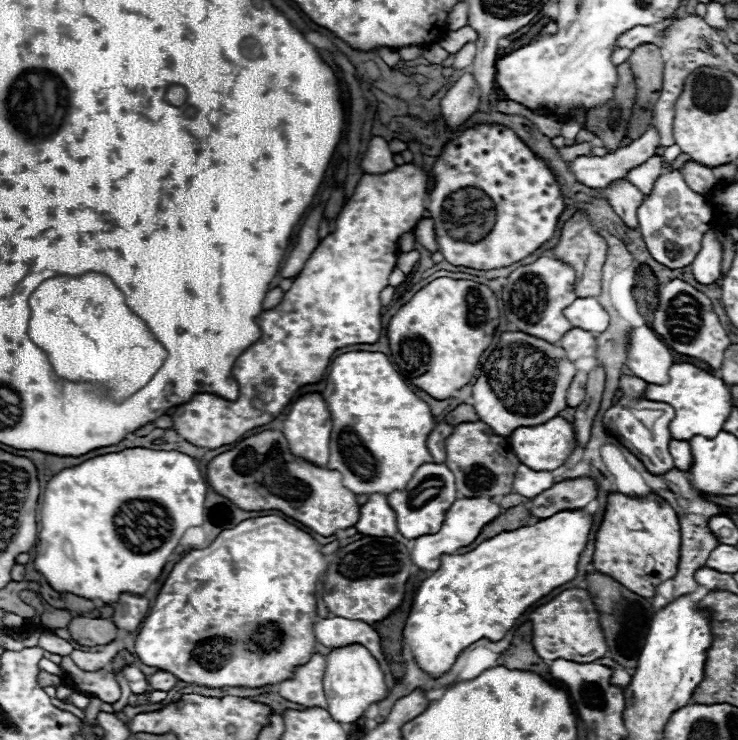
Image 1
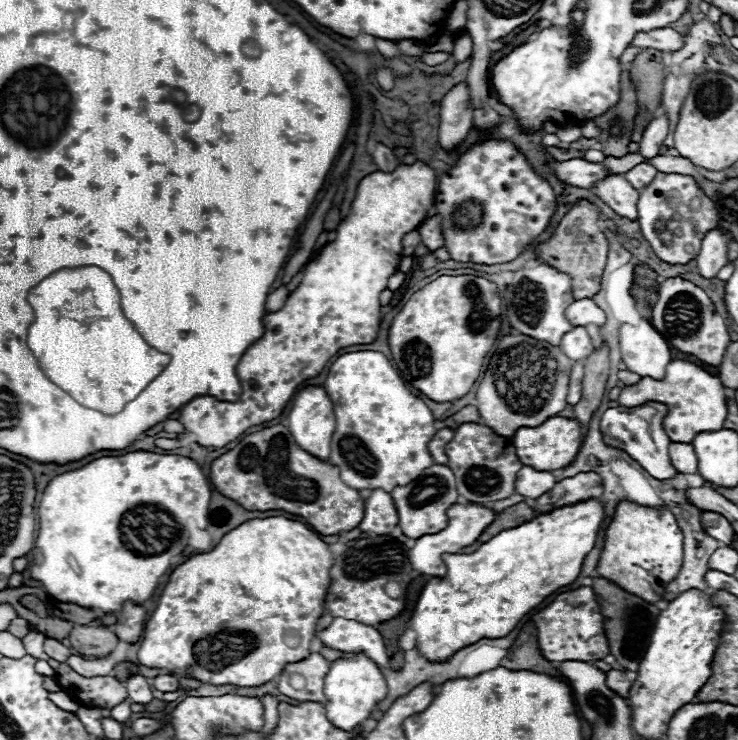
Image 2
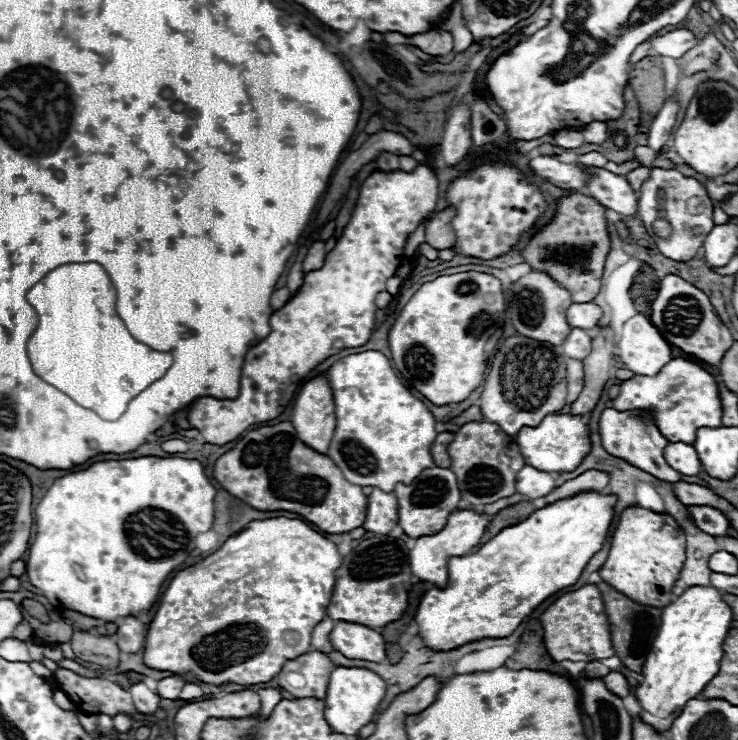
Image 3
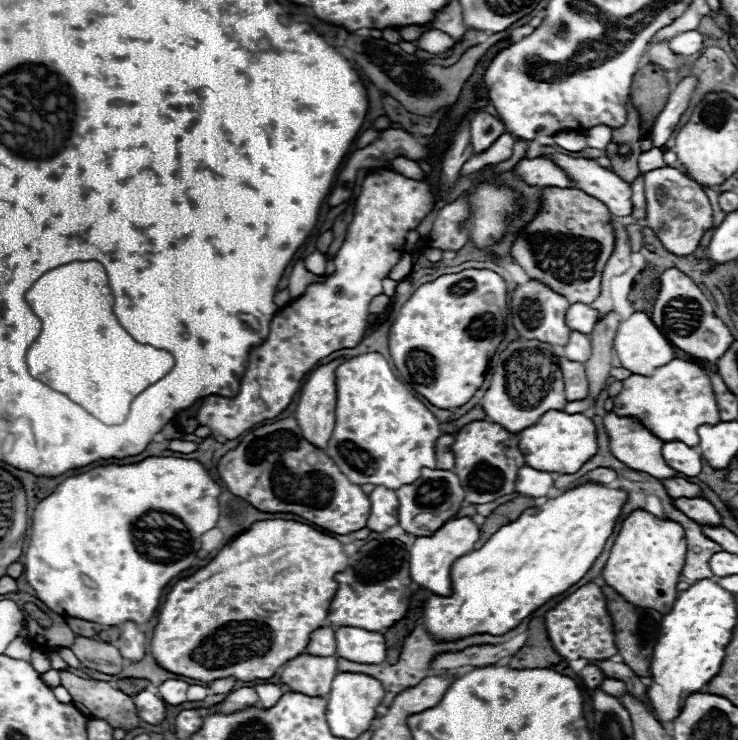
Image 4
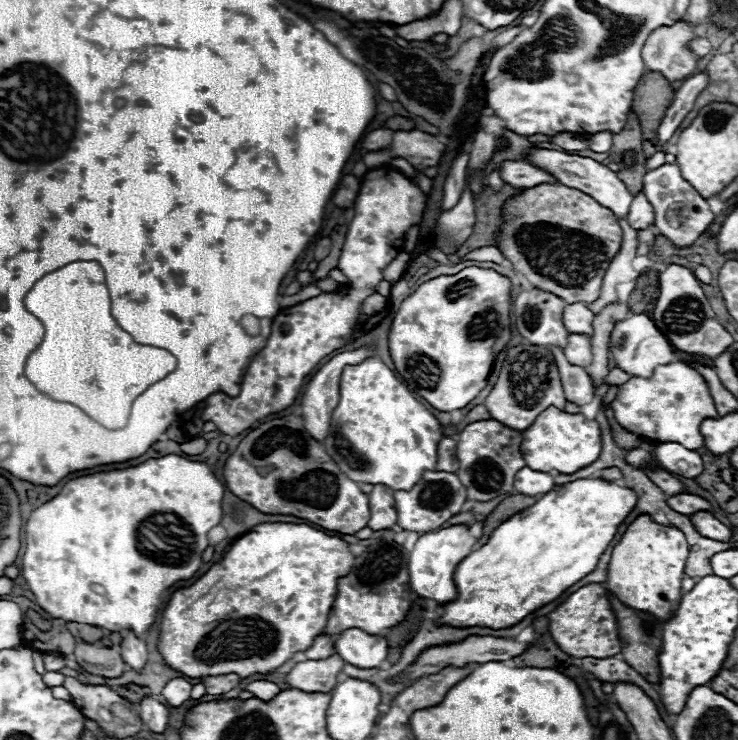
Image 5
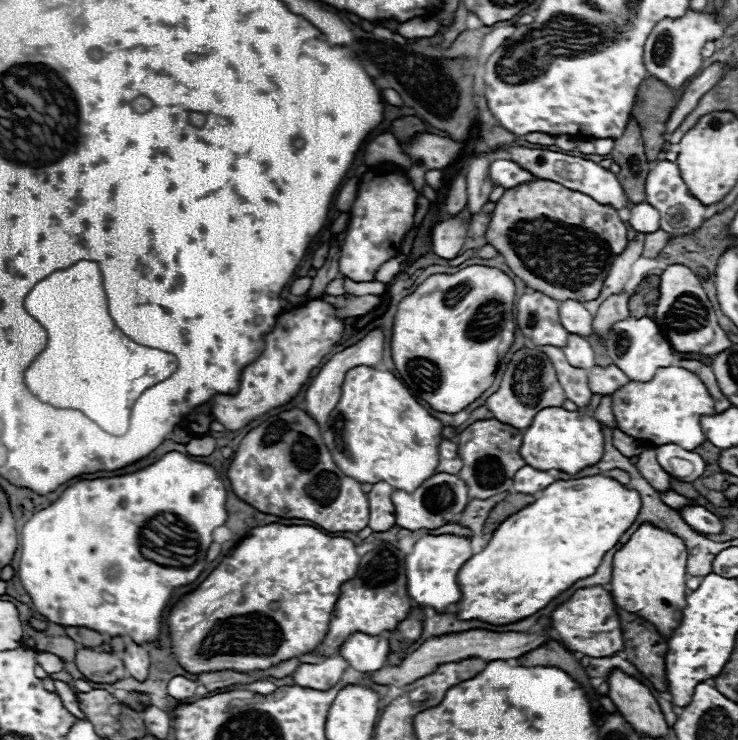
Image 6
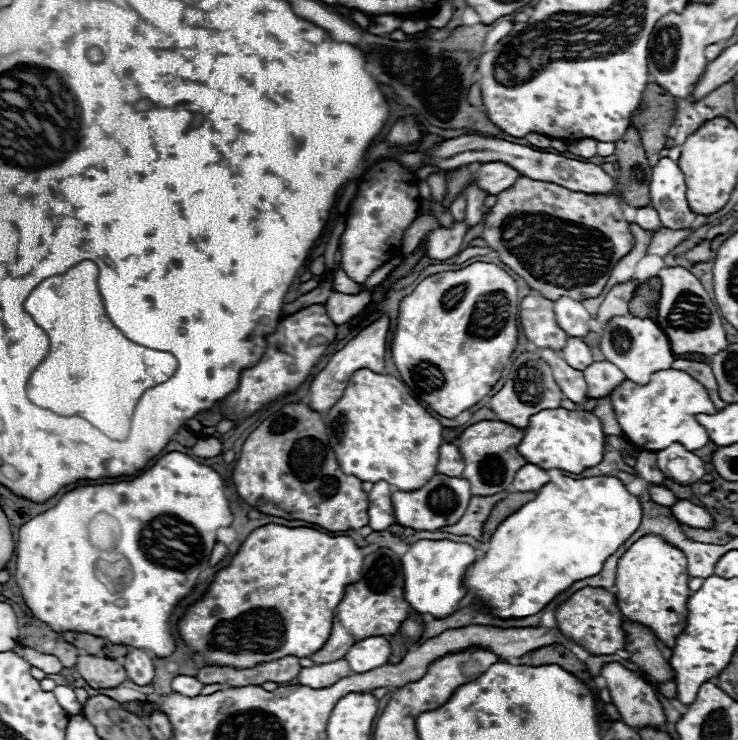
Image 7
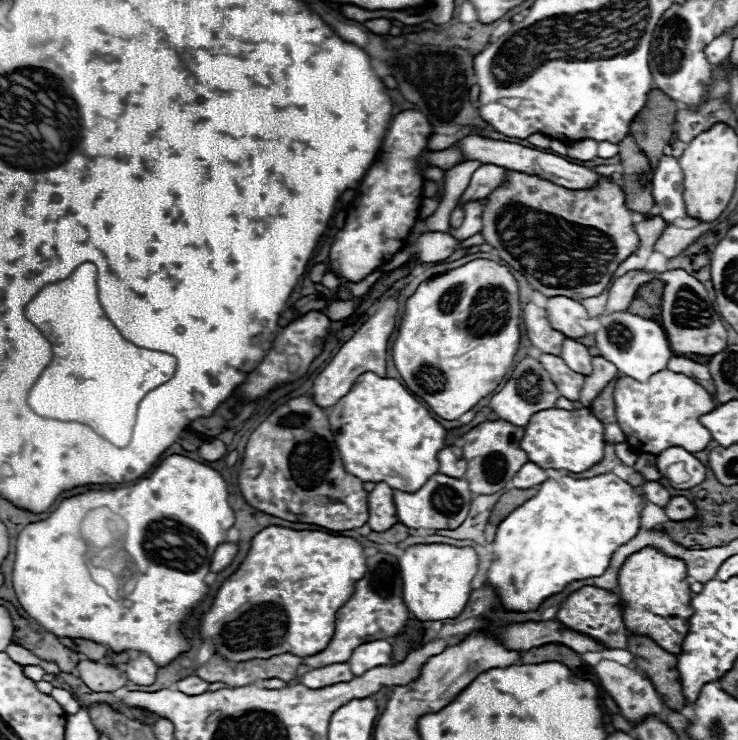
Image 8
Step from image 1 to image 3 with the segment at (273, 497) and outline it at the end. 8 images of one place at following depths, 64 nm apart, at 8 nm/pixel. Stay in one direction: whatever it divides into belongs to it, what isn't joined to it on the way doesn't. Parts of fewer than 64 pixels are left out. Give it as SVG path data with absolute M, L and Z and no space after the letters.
M280 422L276 426L264 426L264 428L248 432L230 452L222 454L216 460L214 478L228 494L240 498L242 502L246 502L248 506L252 506L256 510L262 510L262 512L266 512L266 510L296 512L296 514L304 516L308 522L316 524L322 532L328 532L328 534L350 532L354 528L360 528L366 520L368 498L362 494L362 488L346 482L340 468L328 456L318 454L312 448L304 446L298 440L296 430L290 422Z

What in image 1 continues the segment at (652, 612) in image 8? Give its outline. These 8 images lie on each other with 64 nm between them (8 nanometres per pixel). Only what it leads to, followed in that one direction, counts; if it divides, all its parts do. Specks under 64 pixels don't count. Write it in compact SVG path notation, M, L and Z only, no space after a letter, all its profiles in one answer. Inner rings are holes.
M614 492L608 494L602 522L594 534L592 566L600 574L616 578L622 586L628 586L628 590L632 590L634 594L652 598L654 586L672 578L678 570L680 540L682 540L680 520L664 498L660 498L654 492L642 498L630 498L626 494ZM648 554L652 554L656 560L652 574L644 572Z

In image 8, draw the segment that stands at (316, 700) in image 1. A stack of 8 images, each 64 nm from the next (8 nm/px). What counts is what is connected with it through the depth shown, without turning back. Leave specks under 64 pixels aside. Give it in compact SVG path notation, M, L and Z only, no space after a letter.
M340 662L340 664L322 666L322 668L314 668L314 670L306 672L300 678L300 684L308 686L308 688L324 688L324 686L332 686L338 682L348 682L352 678L354 678L354 674L350 670L350 664Z

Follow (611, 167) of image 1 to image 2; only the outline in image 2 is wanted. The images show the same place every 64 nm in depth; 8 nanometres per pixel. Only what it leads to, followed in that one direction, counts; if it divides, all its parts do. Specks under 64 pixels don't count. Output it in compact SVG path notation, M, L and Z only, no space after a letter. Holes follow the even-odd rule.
M666 116L654 118L654 120L648 124L648 128L644 130L642 140L638 142L638 152L636 152L636 154L640 154L640 156L646 158L646 160L658 156L666 134L668 134L668 120L666 120ZM572 158L566 162L558 162L558 164L552 162L550 168L560 180L578 188L592 188L596 182L612 174L612 170L604 166L604 162L588 162L584 158Z

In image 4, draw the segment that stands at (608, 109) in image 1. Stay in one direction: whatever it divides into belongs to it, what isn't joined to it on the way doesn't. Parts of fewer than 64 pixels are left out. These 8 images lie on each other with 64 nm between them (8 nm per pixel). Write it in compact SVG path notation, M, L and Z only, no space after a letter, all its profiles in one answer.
M628 102L628 118L624 126L612 130L612 142L606 146L606 156L614 172L628 184L638 176L640 156L640 116L638 110Z

